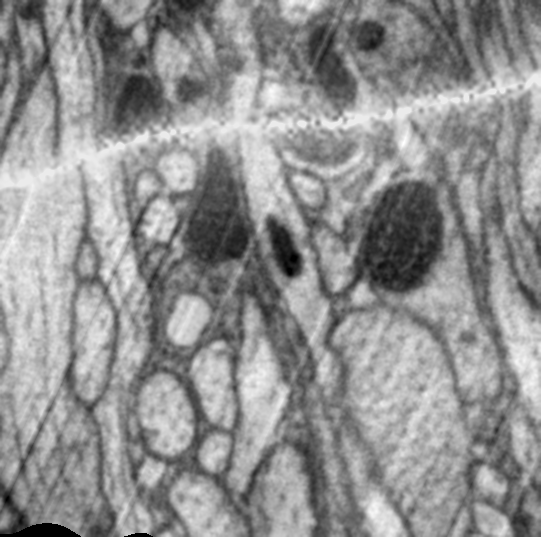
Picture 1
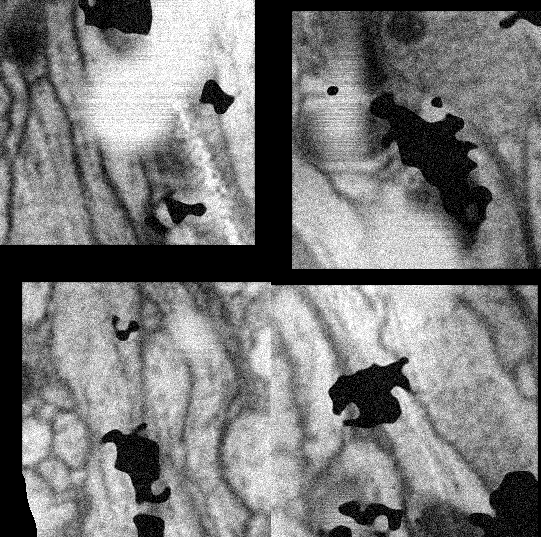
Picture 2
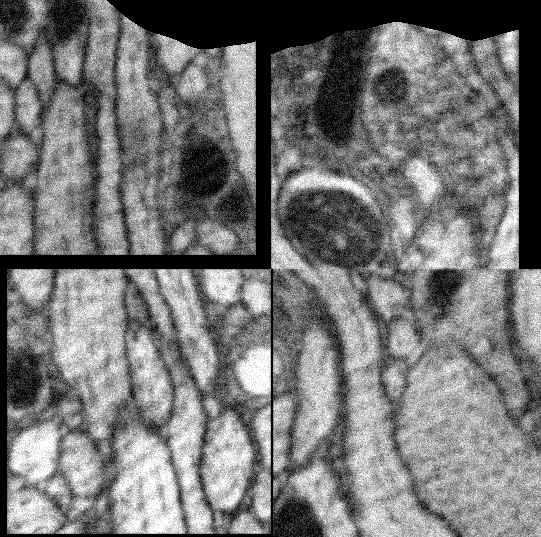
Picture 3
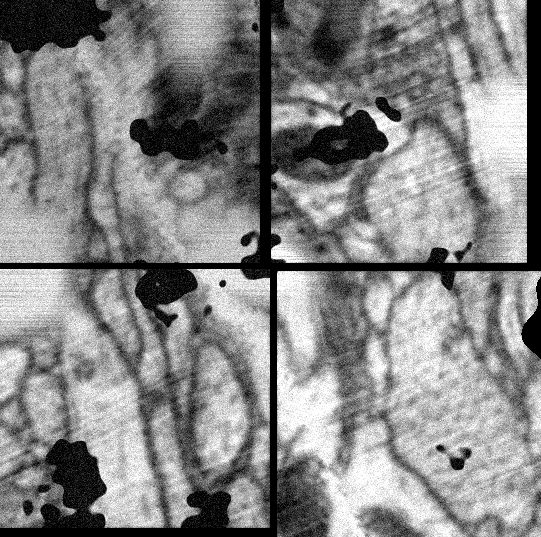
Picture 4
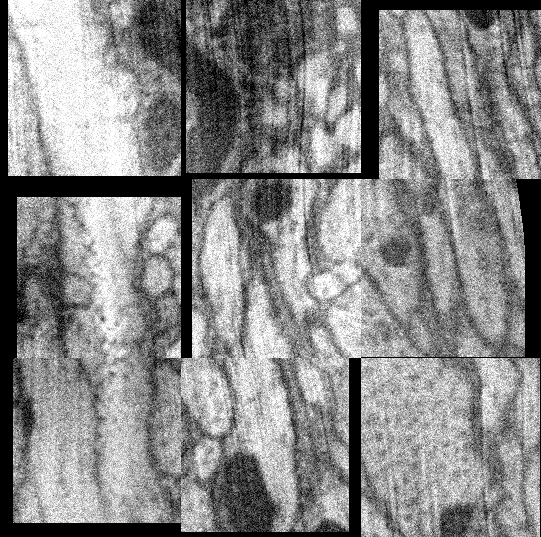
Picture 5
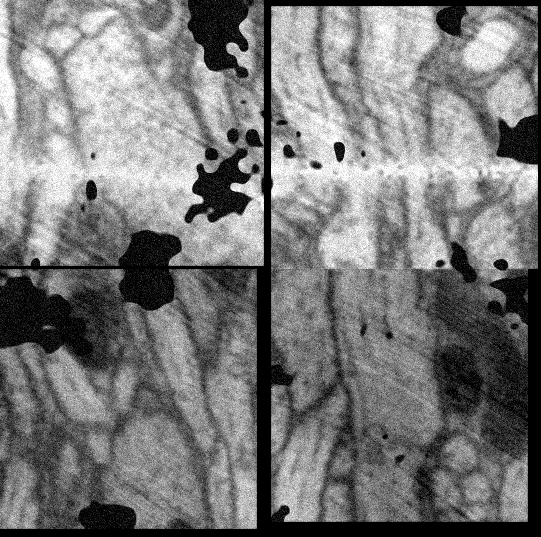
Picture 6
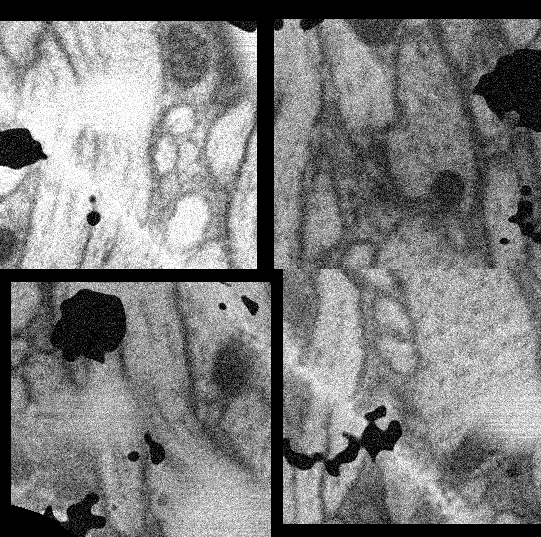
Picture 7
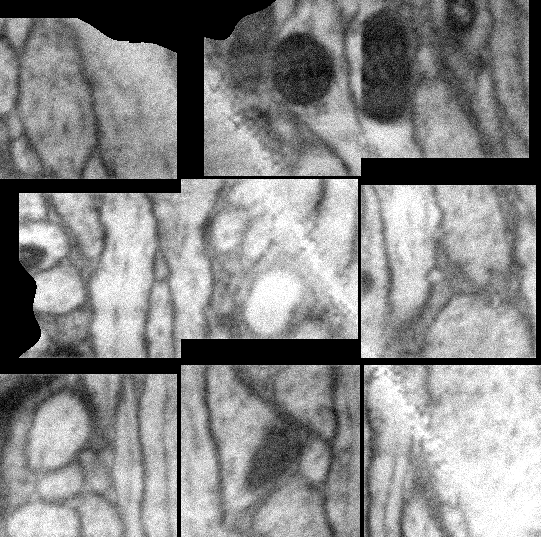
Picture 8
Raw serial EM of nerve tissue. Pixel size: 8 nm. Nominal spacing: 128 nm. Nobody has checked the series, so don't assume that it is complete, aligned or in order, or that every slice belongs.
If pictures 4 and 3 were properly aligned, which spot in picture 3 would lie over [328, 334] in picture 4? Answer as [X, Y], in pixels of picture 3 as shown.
[349, 389]

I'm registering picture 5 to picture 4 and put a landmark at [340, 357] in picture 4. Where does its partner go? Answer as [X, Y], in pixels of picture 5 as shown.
[260, 372]

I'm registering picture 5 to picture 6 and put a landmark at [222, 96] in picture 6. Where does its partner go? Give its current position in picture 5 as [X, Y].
[477, 332]

